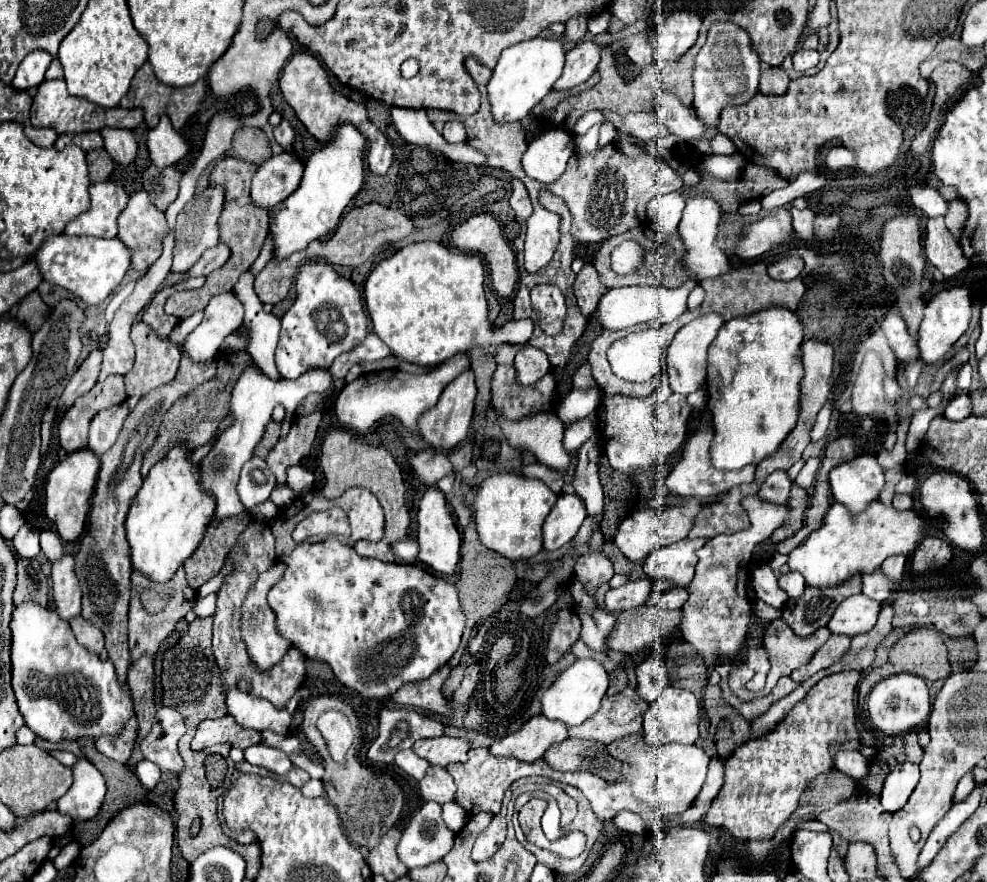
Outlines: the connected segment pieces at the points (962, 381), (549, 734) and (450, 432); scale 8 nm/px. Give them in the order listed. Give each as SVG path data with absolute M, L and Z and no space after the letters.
M963 365L957 373L957 379L955 379L955 393L961 393L961 391L967 391L971 385L971 365Z
M545 715L531 717L517 733L511 733L497 743L491 745L493 755L507 755L517 757L521 761L537 761L543 757L543 753L559 741L565 741L567 725L559 721L549 721Z
M463 371L459 373L441 393L439 403L435 409L423 413L417 421L417 429L421 439L437 449L437 451L451 451L453 447L457 447L469 431L471 425L471 417L473 417L473 405L475 405L475 395L477 395L477 387L475 387L475 377L473 371Z

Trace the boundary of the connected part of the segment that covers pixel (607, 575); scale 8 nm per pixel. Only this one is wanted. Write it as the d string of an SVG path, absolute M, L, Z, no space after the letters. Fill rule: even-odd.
M583 553L575 563L575 575L577 581L583 583L585 593L595 595L595 591L615 575L615 571L607 557L601 557L599 553Z

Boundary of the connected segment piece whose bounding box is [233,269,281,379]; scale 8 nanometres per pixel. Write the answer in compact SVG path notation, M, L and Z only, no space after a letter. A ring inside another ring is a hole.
M247 269L237 285L235 293L245 305L245 317L243 317L243 327L247 329L247 349L255 361L255 365L267 375L269 379L281 379L277 367L275 367L275 347L279 341L279 319L271 313L263 311L263 303L259 301L255 289L253 289L255 275L251 269Z

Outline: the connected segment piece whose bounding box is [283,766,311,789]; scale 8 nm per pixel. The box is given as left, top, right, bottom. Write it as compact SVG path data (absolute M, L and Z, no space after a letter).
M293 766L283 781L287 781L287 783L291 783L291 785L301 789L301 787L310 779L310 775L307 771Z

